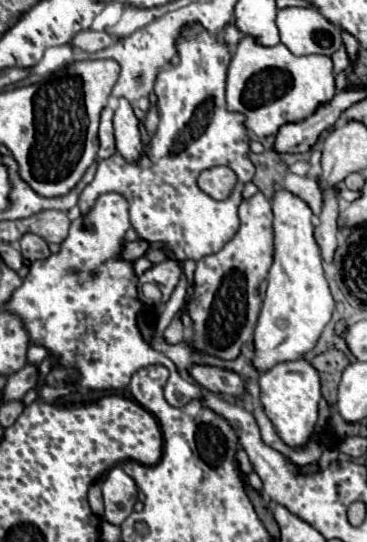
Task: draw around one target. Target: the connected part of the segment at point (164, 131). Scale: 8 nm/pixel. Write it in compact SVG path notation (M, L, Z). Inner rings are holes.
M193 25L185 29L183 35L177 39L177 49L179 49L181 63L173 67L171 71L159 73L157 83L155 83L159 127L157 127L157 133L151 137L151 149L147 147L145 155L141 155L137 163L127 163L121 155L111 155L109 159L99 161L95 179L79 195L79 209L87 213L101 193L117 191L129 201L131 225L137 229L139 239L145 239L149 243L163 241L169 257L181 259L181 261L185 259L197 261L205 255L219 251L239 229L237 207L241 203L241 191L243 191L243 185L253 179L255 167L247 157L249 135L243 125L245 117L241 113L231 113L225 107L225 77L227 77L227 65L231 59L227 45L221 39L207 33L203 27ZM215 165L227 165L229 169L235 171L239 183L235 183L233 199L217 201L197 187L199 173Z

